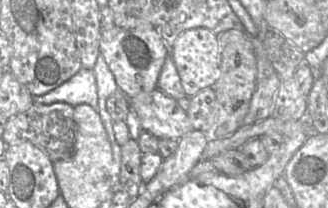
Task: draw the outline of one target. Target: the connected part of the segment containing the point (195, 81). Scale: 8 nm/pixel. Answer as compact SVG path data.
M204 27L186 30L170 46L170 55L186 96L193 97L203 89L213 87L221 66L221 47L217 34Z

